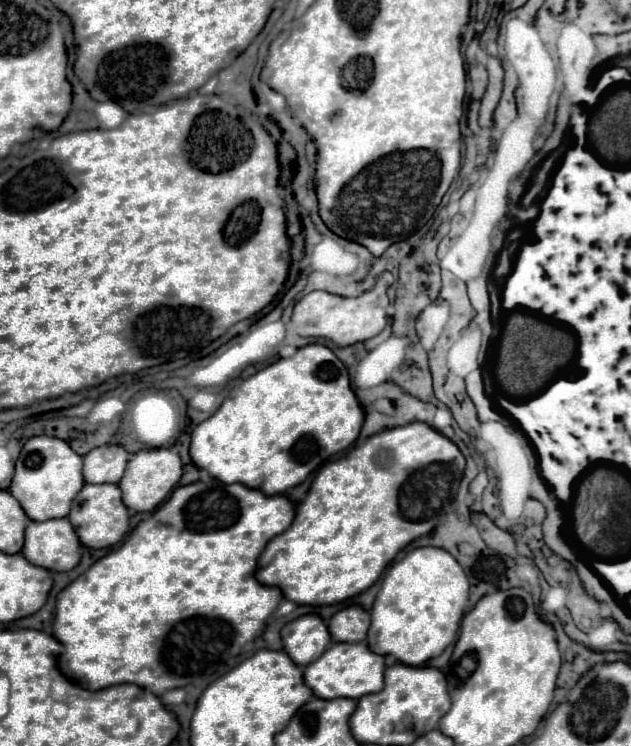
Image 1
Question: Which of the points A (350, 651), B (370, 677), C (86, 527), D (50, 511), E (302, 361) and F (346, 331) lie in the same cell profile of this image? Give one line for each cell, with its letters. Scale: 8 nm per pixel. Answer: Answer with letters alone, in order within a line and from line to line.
A B
C
D
E
F

